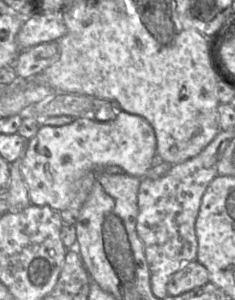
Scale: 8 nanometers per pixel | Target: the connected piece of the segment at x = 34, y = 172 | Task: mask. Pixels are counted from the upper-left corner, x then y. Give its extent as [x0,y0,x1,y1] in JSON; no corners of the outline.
[21,111,157,212]

